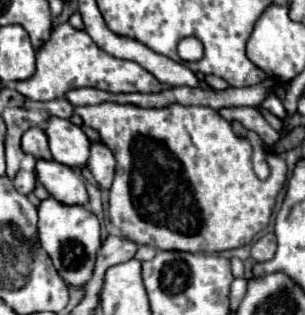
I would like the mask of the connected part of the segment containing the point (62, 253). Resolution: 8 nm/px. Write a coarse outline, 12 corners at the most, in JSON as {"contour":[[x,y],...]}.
{"contour":[[53,197],[39,205],[39,243],[65,283],[91,279],[99,219]]}

